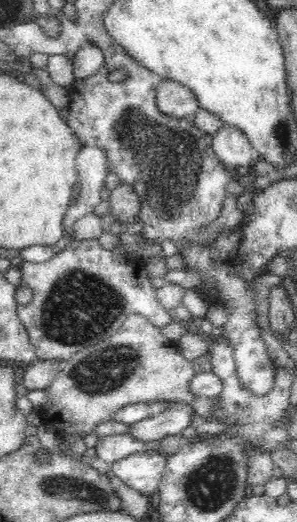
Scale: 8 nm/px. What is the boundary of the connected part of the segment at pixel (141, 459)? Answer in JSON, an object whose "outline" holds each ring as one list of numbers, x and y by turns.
{"outline":[[146,451,133,453,129,457,113,462,111,463,111,468,125,485,148,496,152,495,155,489,158,488,166,461,166,451]]}

